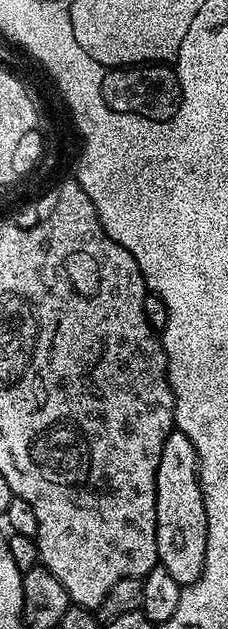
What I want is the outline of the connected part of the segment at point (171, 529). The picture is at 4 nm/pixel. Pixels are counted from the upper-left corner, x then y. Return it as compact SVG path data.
M172 431L162 446L156 475L156 541L158 564L181 586L198 582L206 562L206 506L200 489L200 459L186 434Z

